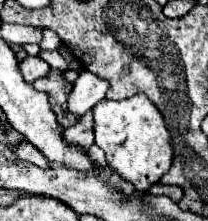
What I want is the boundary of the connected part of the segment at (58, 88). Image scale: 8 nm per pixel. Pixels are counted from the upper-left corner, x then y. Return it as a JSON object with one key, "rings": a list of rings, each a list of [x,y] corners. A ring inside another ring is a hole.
{"rings":[[[50,69],[48,75],[38,79],[38,81],[34,81],[34,89],[48,93],[50,105],[52,105],[52,111],[56,113],[56,117],[58,117],[58,123],[62,127],[70,127],[80,119],[80,117],[74,117],[74,113],[70,113],[70,109],[66,105],[66,99],[70,95],[72,83],[68,83],[64,79],[64,73],[60,69]]]}

